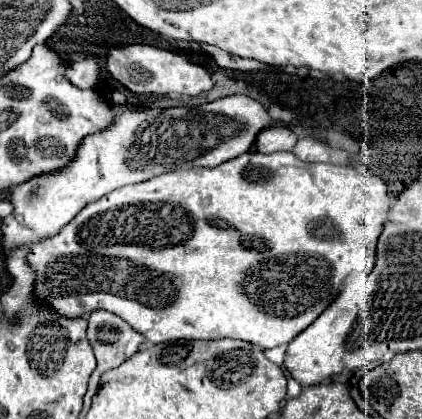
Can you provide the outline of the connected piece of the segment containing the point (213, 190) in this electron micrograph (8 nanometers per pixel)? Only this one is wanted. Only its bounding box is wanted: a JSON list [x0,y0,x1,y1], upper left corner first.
[27,152,391,350]

